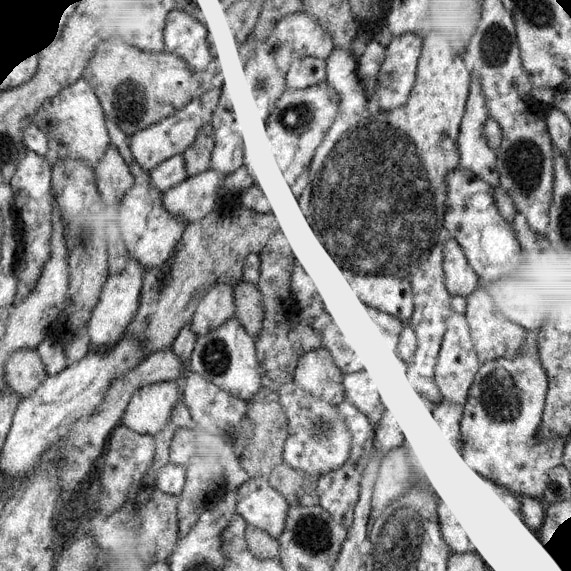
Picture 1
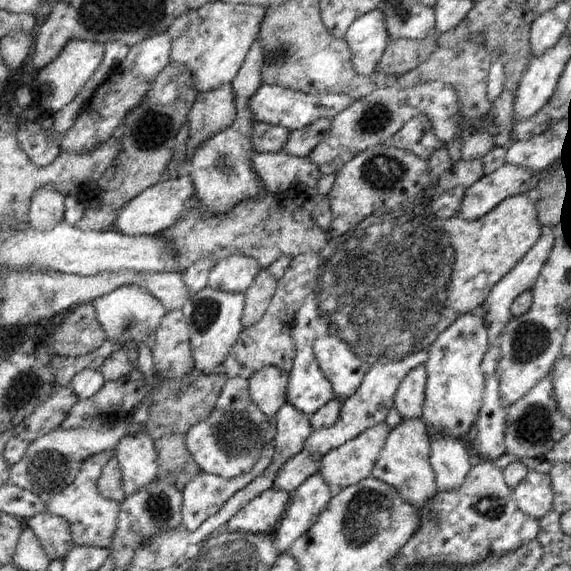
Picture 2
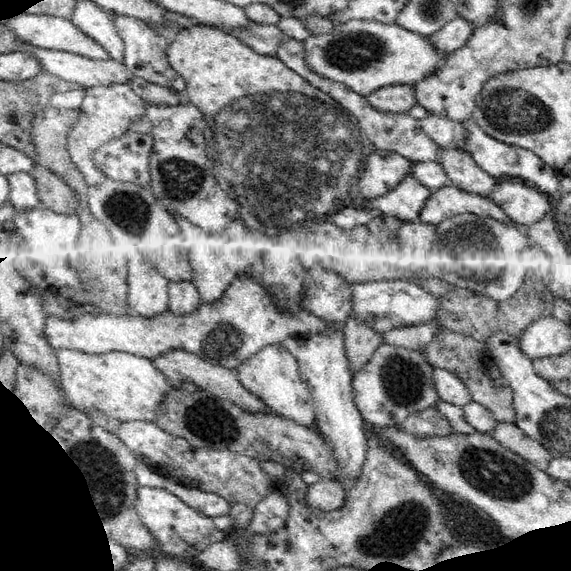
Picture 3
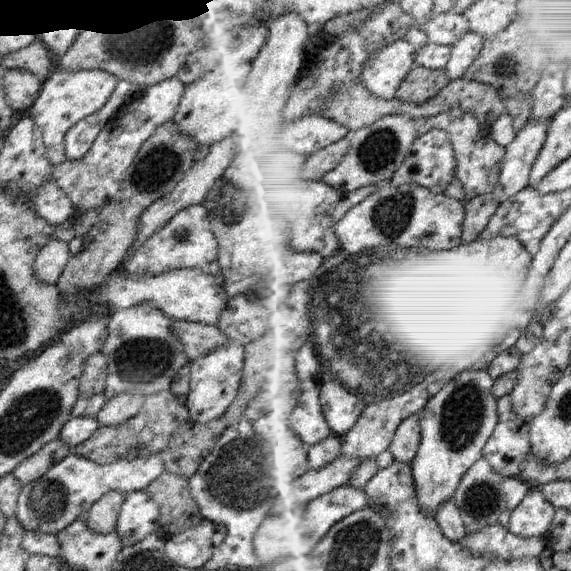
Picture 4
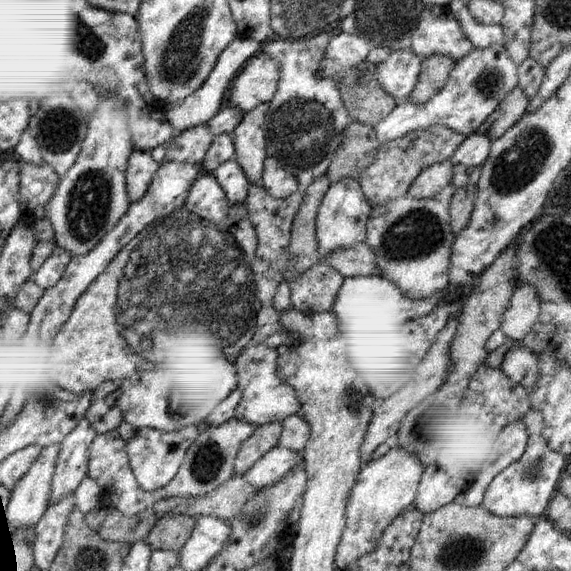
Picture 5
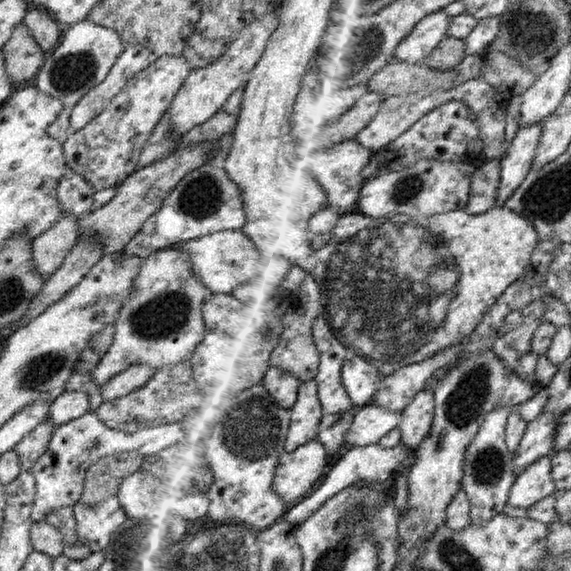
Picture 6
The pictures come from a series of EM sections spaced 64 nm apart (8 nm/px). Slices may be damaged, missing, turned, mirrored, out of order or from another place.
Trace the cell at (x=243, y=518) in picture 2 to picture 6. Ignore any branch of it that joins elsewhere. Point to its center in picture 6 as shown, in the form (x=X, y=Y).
(x=296, y=472)

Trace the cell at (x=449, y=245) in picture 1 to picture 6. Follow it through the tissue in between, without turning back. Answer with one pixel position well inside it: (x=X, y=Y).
(x=415, y=421)

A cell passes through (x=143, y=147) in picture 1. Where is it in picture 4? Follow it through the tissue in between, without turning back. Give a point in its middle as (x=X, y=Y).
(x=309, y=134)

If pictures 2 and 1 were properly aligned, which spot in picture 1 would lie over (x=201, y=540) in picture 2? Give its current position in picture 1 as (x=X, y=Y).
(x=365, y=533)

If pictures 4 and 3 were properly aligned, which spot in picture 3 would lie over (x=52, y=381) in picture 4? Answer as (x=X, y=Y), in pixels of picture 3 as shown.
(x=446, y=458)

